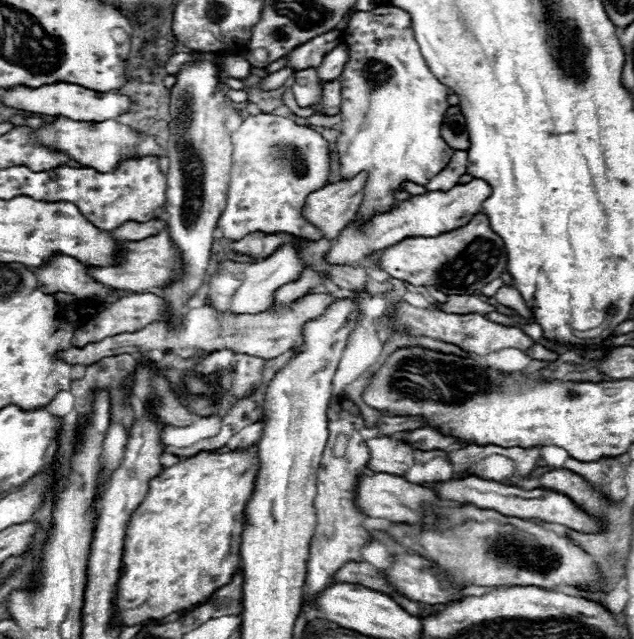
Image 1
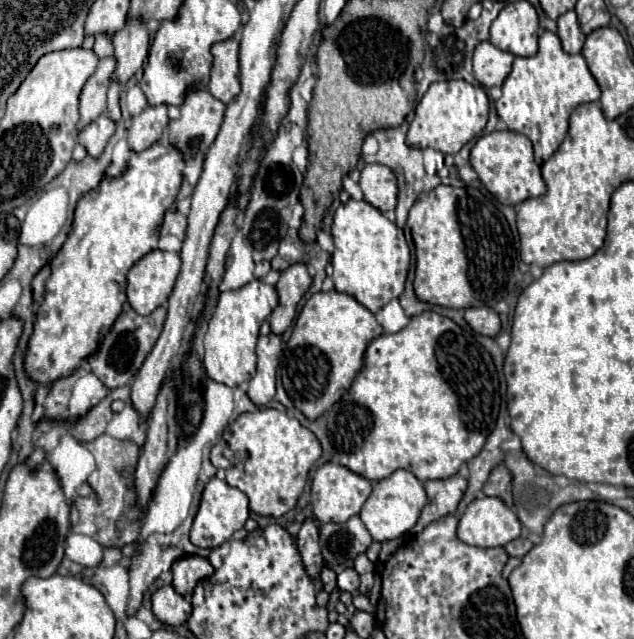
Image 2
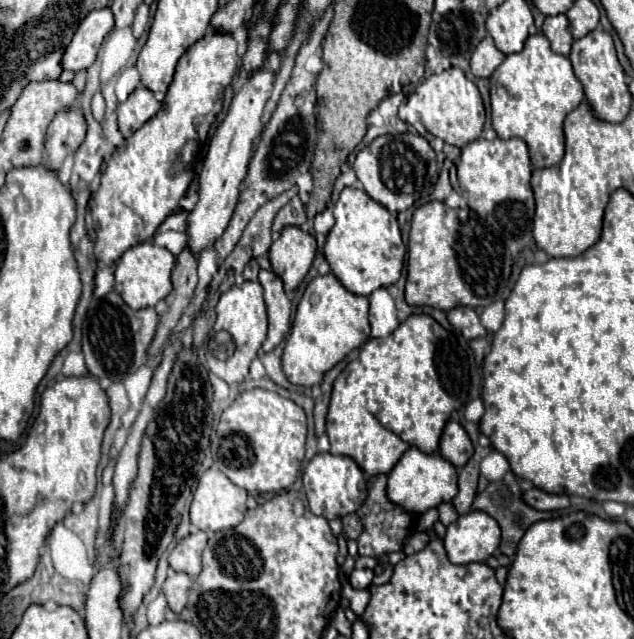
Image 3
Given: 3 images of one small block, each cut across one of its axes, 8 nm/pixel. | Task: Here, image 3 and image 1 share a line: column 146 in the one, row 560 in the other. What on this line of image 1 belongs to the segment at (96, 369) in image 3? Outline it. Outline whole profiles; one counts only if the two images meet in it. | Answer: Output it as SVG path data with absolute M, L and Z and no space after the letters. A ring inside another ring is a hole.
M342 400L336 404L330 404L328 410L330 420L330 436L322 454L322 464L316 476L316 498L314 498L314 510L316 510L316 528L314 536L310 540L310 558L308 558L308 578L306 578L306 594L304 598L312 600L318 596L328 584L332 584L332 574L348 560L362 560L360 550L368 538L368 532L362 528L364 514L358 512L354 506L354 486L360 474L366 472L366 462L370 458L368 448L364 444L364 438L360 436L360 430L366 428L364 420L360 418L358 408L350 400ZM338 438L346 438L346 452L342 456L336 456L334 446Z

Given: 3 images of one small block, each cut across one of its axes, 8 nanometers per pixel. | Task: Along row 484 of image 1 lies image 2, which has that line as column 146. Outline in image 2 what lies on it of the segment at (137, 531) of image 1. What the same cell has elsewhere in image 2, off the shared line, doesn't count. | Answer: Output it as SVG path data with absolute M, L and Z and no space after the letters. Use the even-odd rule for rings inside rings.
M154 142L144 152L132 152L128 168L122 174L104 176L94 190L78 200L72 232L50 262L52 276L46 280L46 296L36 312L34 334L28 342L24 366L34 382L50 384L72 374L80 360L88 358L88 354L96 350L100 338L110 330L126 302L126 274L130 266L158 246L158 222L164 220L164 212L176 202L182 184L182 170L184 154L172 144Z

